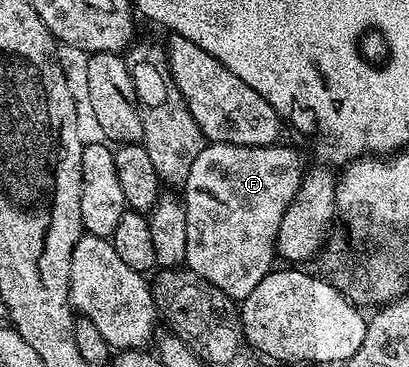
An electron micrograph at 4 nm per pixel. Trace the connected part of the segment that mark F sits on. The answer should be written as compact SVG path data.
M277 142L266 148L251 148L237 144L205 143L202 154L198 154L198 158L194 158L194 166L190 166L188 181L182 185L182 211L186 218L184 264L237 302L243 302L266 273L273 271L272 256L276 252L280 224L289 215L288 207L293 207L306 175L305 169L300 169L299 154L282 145Z

